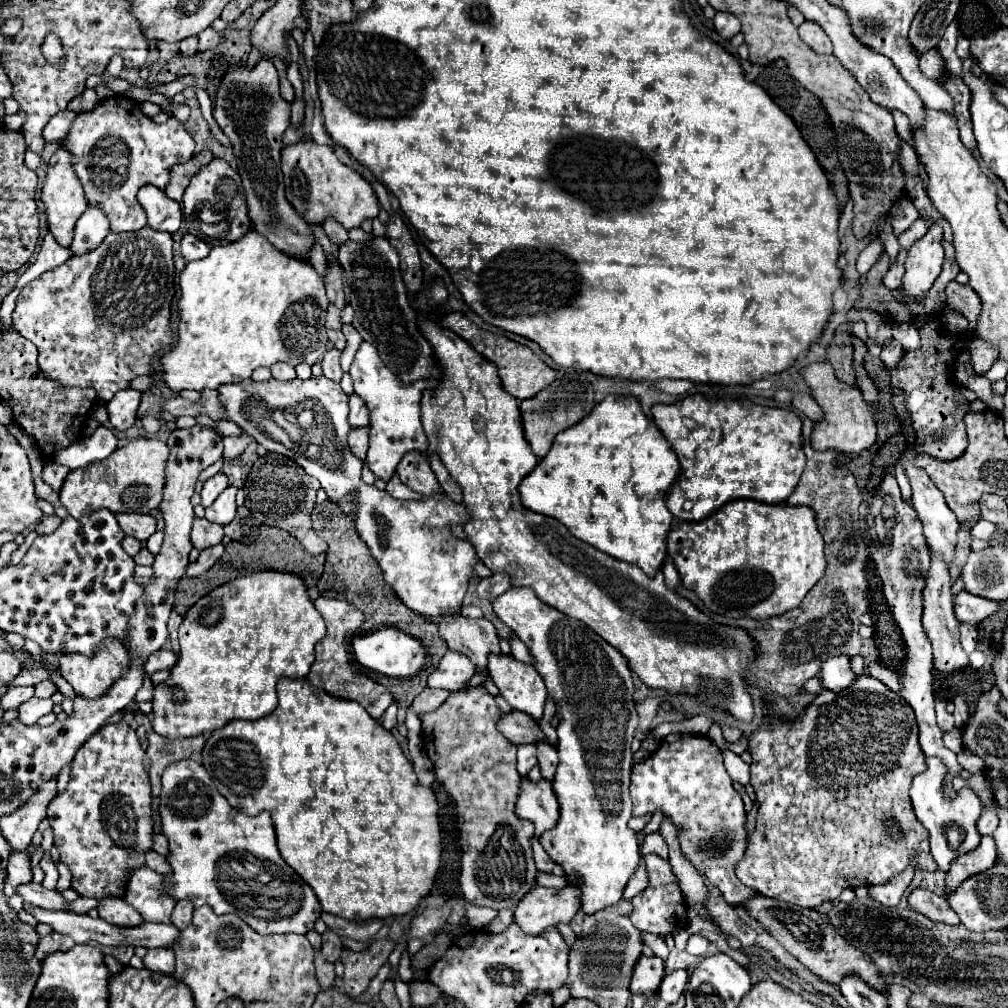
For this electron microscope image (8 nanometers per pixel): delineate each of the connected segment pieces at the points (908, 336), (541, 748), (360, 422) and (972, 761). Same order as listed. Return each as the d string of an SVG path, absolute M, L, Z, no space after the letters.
M895 322L893 324L893 338L903 344L905 350L919 348L919 330L915 328L915 322Z
M537 744L537 758L539 758L539 768L541 768L541 776L545 780L553 780L555 776L555 768L557 768L557 750L549 744Z
M353 394L349 398L349 408L351 408L349 418L347 418L349 426L351 428L365 428L369 424L369 412L367 412L367 406L363 404L363 400L357 394Z
M963 750L961 754L957 754L957 762L959 762L967 772L971 772L971 774L983 772L983 760L979 760L979 756L975 756L975 754L967 752L967 750Z

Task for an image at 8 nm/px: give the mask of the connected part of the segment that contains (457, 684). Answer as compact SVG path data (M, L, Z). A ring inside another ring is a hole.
M449 650L439 666L429 672L427 684L431 688L443 688L447 692L463 692L469 686L471 676L475 674L475 668L467 656Z

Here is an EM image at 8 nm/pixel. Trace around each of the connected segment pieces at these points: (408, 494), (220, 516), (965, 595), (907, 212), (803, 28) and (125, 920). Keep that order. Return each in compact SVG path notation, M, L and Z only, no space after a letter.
M397 474L387 482L387 492L389 492L391 496L395 496L395 498L417 498L417 500L423 498L421 494L417 494L417 492L413 492L411 488L403 486L403 482L399 480Z
M229 486L215 502L211 508L205 510L205 520L209 522L215 522L215 524L229 524L233 518L235 518L235 494L237 494L237 488L235 486Z
M961 590L953 598L953 610L955 610L955 618L959 622L977 626L979 622L983 622L997 610L997 602L991 602L991 600L985 600L985 598L979 598L979 596L973 596L973 594Z
M901 198L897 200L897 204L891 210L891 226L893 226L893 234L899 236L903 234L915 220L919 218L919 212L913 205L911 200Z
M805 20L801 26L799 26L799 36L801 40L817 54L833 54L833 46L831 46L831 40L829 36L823 32L823 28L819 28L817 24Z
M115 896L103 898L103 900L99 900L97 910L105 922L115 924L115 926L131 928L135 924L143 924L143 918L139 916L139 912L135 912L135 908L131 908L123 898L115 898Z

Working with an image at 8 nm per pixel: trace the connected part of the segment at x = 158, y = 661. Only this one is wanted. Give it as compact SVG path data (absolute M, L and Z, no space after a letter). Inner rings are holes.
M161 648L161 650L157 650L153 656L149 656L149 660L147 660L147 664L145 664L145 670L147 670L147 674L153 674L153 672L165 670L165 668L169 670L175 662L177 662L177 656L175 656L171 650Z

